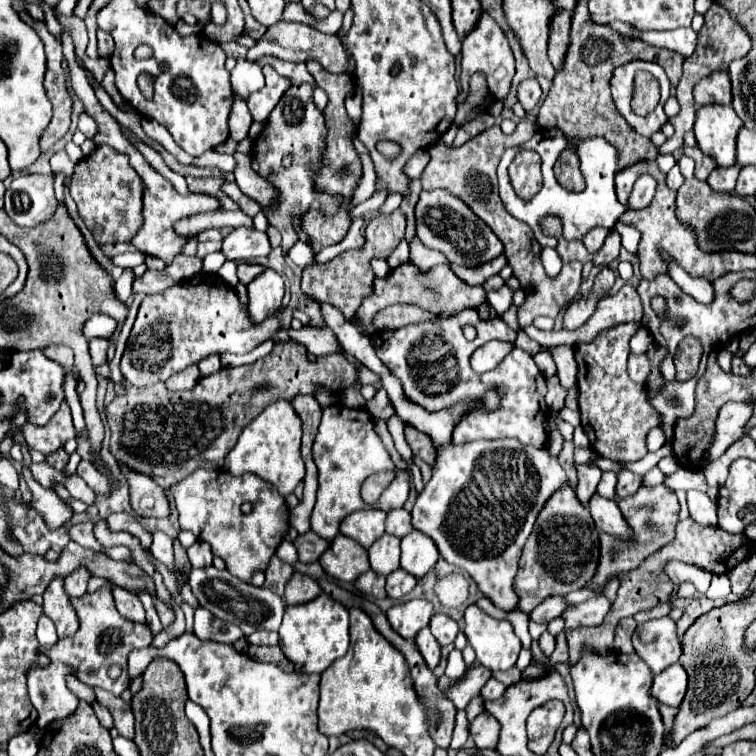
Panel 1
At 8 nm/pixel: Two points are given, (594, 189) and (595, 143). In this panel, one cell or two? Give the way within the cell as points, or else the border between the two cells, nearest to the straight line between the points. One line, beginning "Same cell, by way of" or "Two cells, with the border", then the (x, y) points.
Same cell, by way of (595, 166)

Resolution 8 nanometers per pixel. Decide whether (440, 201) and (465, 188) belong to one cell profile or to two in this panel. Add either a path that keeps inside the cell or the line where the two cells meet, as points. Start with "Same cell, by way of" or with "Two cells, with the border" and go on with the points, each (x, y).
Two cells, with the border (423, 190), (434, 191), (442, 189), (464, 201), (465, 205), (479, 219), (487, 223), (493, 230), (493, 233), (503, 242), (504, 254)

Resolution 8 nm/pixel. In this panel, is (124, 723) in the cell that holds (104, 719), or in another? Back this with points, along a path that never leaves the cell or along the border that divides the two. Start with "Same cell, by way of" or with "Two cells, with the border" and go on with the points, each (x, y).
Two cells, with the border (96, 702), (99, 702), (103, 707), (106, 707), (111, 712), (112, 718), (114, 719), (114, 727)

